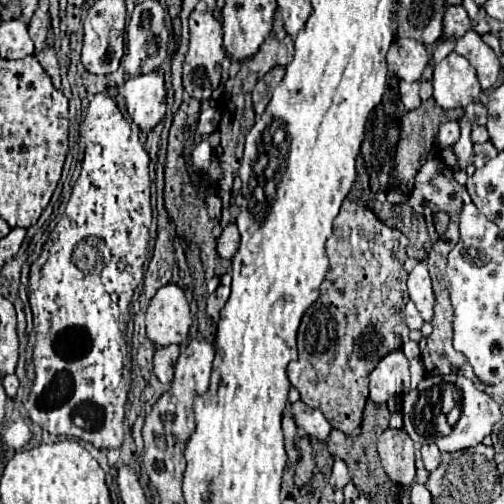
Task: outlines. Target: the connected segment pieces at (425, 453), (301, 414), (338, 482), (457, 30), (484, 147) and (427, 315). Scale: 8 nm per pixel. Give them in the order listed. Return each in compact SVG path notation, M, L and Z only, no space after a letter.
M424 445L420 449L420 453L422 453L422 463L424 463L424 467L428 471L438 469L438 465L440 465L440 451L438 451L436 445Z
M298 401L292 405L292 415L294 415L296 425L300 429L304 429L310 437L316 437L318 441L328 439L332 425L326 421L326 417L318 409L310 409L302 401Z
M334 457L334 467L332 467L328 481L330 481L332 487L344 487L346 483L350 483L350 473L348 473L348 467L342 459Z
M462 5L448 7L444 15L444 37L462 37L472 29L472 21Z
M486 141L486 143L480 143L480 145L474 145L472 163L474 163L474 167L476 167L476 169L480 169L482 165L486 165L486 161L494 159L496 155L498 155L498 151L496 151L496 147L494 147L490 141Z
M420 261L408 273L408 293L410 293L410 299L416 303L418 311L422 313L424 321L430 321L432 319L434 293L432 293L432 281L430 281L430 275L428 275L426 261Z

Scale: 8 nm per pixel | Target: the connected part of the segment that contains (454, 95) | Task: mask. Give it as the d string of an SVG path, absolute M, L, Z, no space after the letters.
M450 53L434 65L434 101L442 109L466 107L480 95L474 67L458 53Z

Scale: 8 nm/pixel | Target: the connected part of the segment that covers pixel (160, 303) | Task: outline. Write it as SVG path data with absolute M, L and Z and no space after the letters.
M170 283L158 289L146 311L146 335L154 345L182 345L186 343L192 325L190 307L184 291Z

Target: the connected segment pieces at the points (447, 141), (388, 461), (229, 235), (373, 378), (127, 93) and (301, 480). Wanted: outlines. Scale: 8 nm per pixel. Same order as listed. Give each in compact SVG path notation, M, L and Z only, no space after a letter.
M450 121L450 123L440 125L440 131L438 131L438 143L440 143L440 149L452 147L458 139L460 139L460 127L458 127L458 121Z
M386 429L378 439L382 467L392 483L408 489L416 477L414 445L404 429Z
M228 225L224 227L220 239L218 239L218 255L224 259L232 259L234 253L238 251L238 241L240 241L240 233L236 225Z
M400 349L388 353L370 373L370 399L374 403L386 403L390 397L402 393L406 375L408 375L406 355Z
M142 73L142 77L128 77L124 85L124 99L128 115L142 131L154 129L166 111L166 83L164 75Z
M307 437L300 439L299 448L301 449L300 463L298 463L294 475L296 487L306 485L306 481L310 481L315 469L314 455L312 455L313 449L310 447Z

